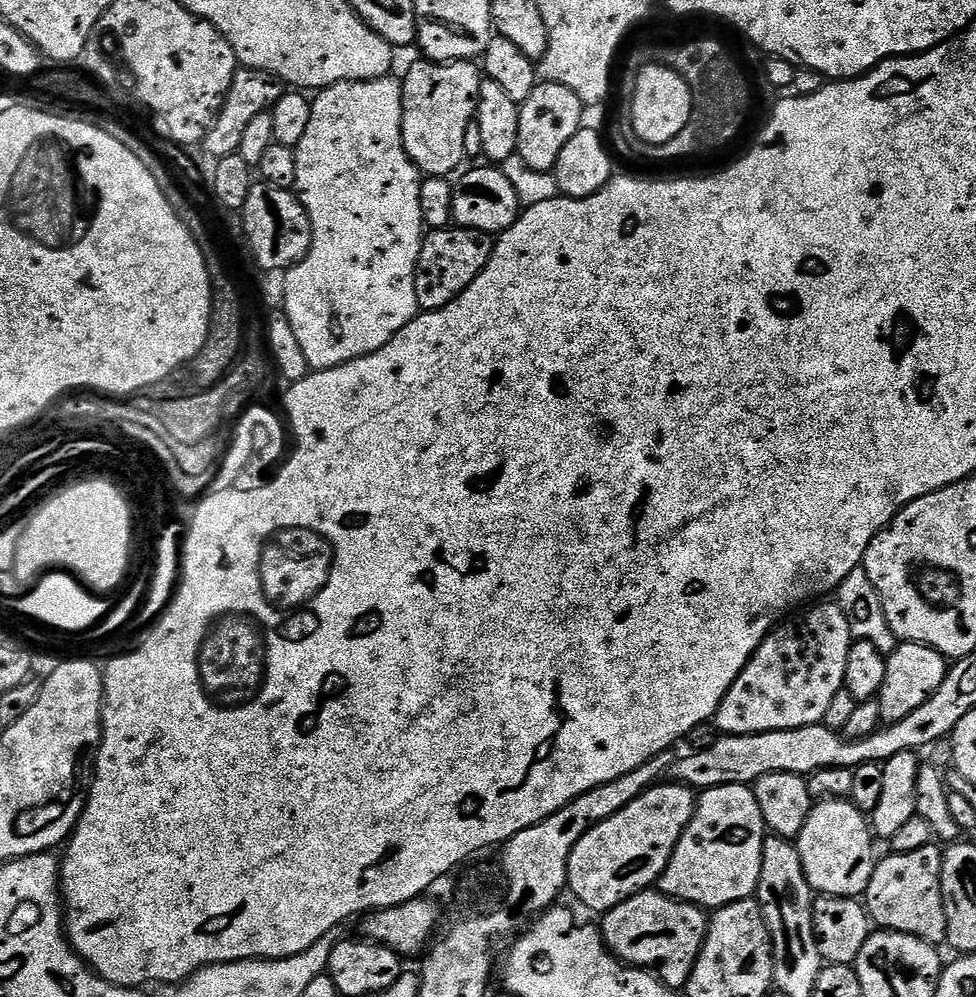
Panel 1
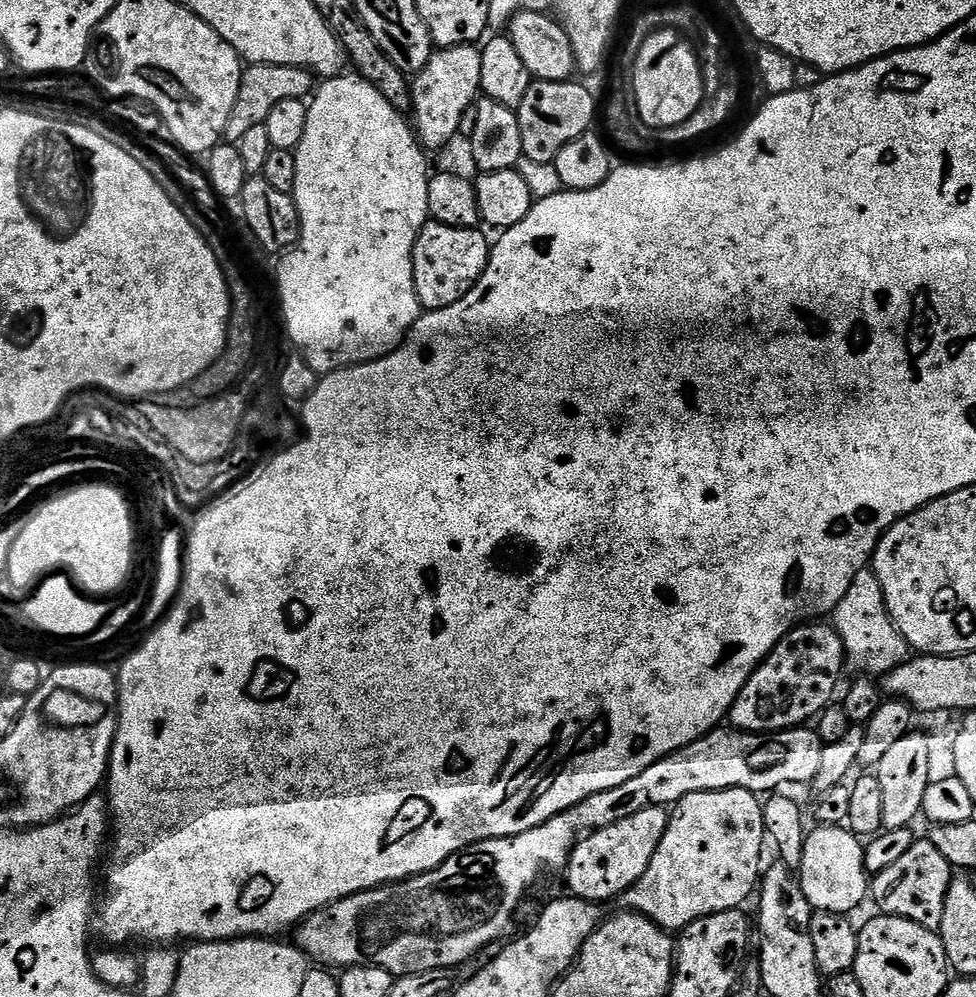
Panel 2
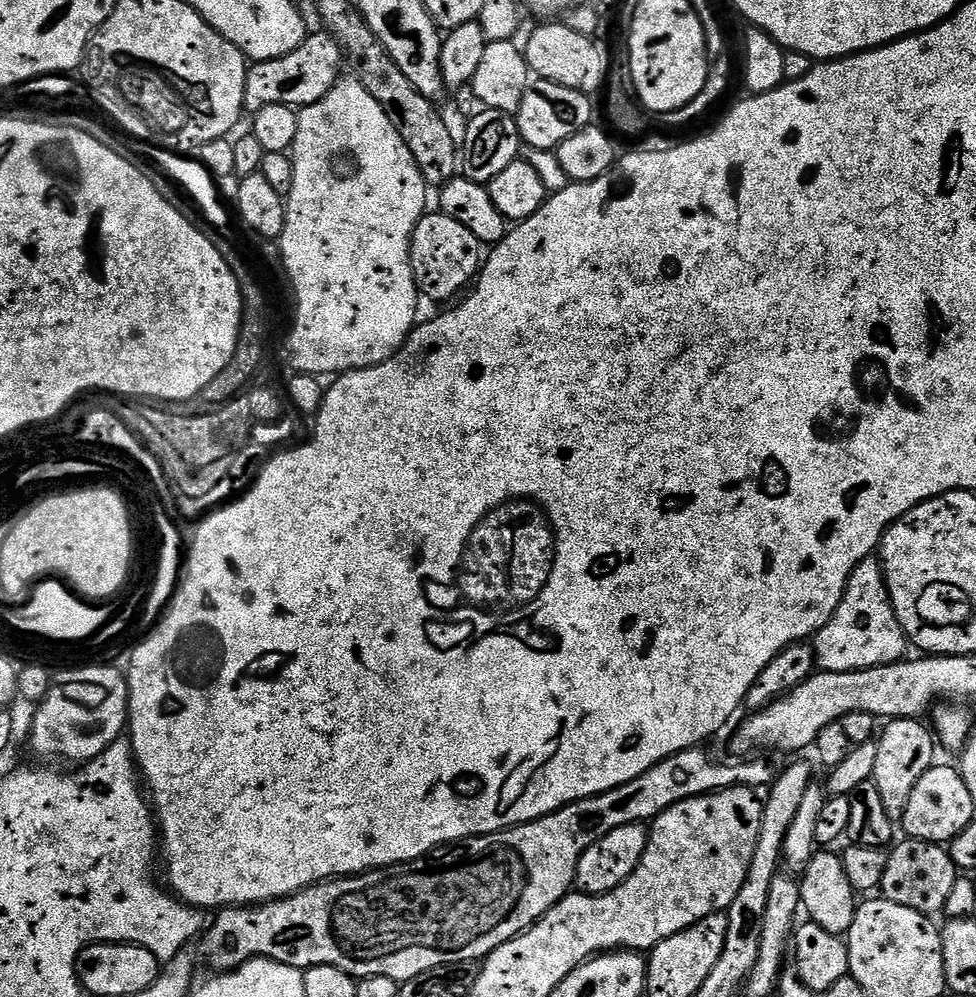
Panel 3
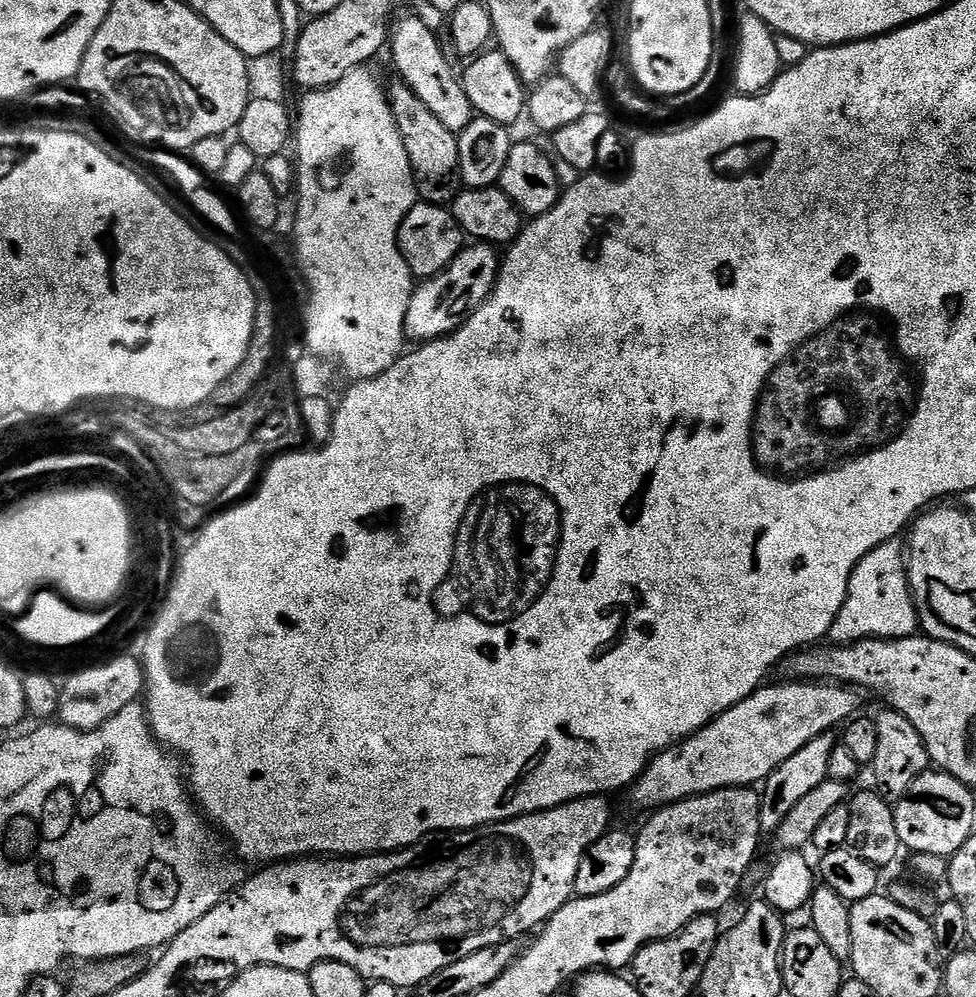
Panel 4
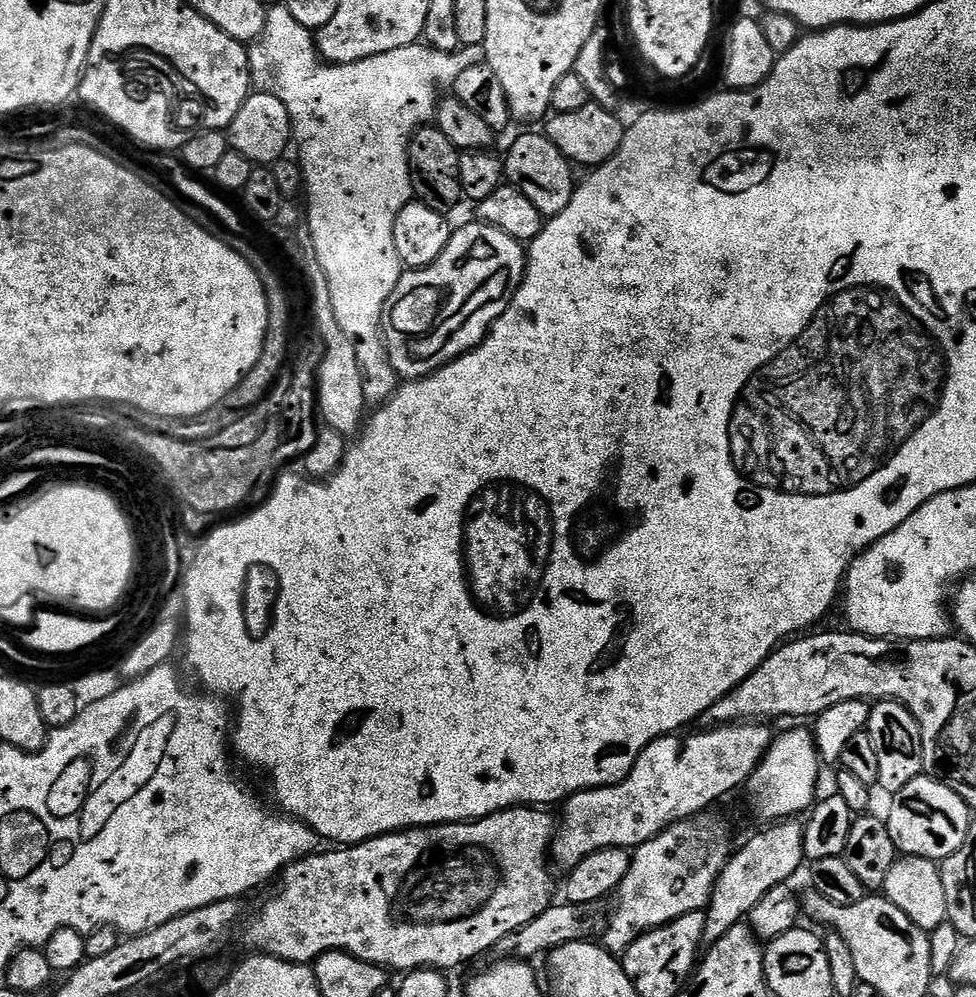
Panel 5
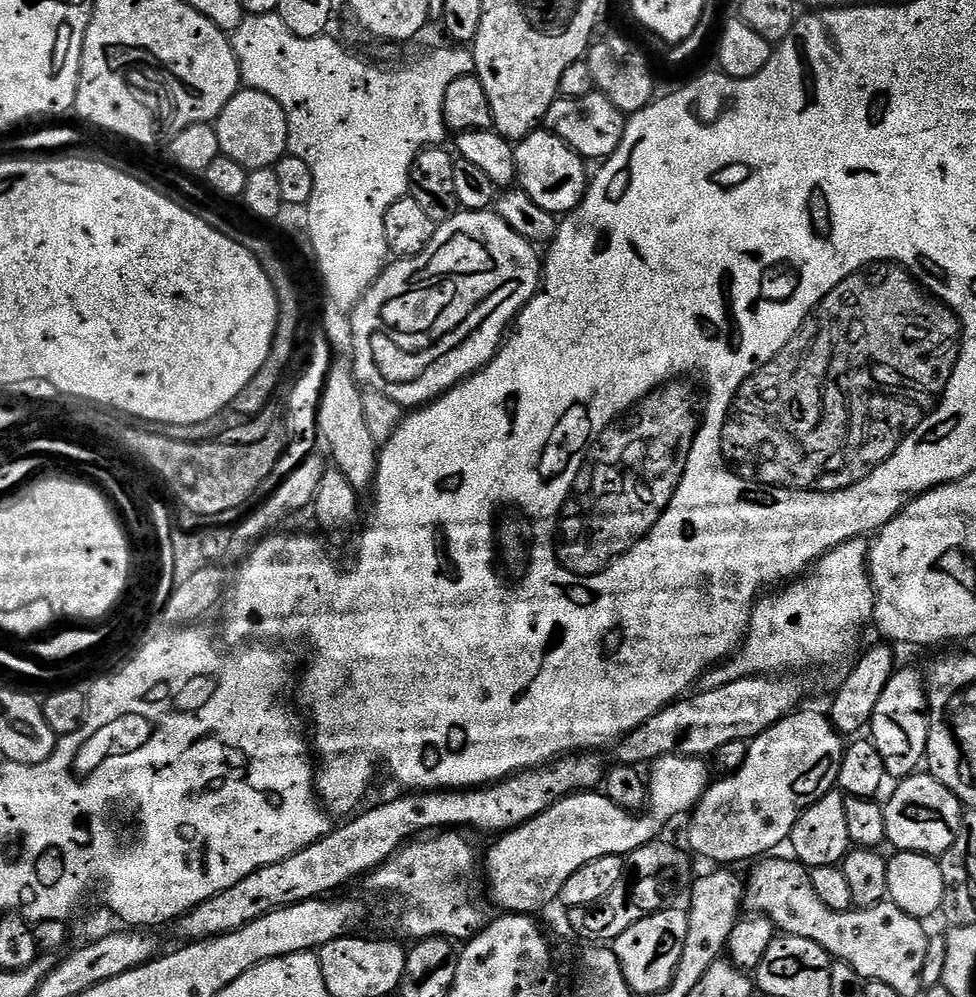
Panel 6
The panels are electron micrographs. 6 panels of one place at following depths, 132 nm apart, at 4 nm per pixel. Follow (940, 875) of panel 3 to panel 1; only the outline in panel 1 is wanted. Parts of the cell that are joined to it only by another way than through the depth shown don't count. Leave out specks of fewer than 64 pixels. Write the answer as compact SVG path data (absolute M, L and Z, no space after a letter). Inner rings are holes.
M929 846L922 850L892 852L877 863L870 886L862 897L871 923L877 929L910 934L937 946L945 943L948 931L944 899L940 893L941 855L939 847Z

